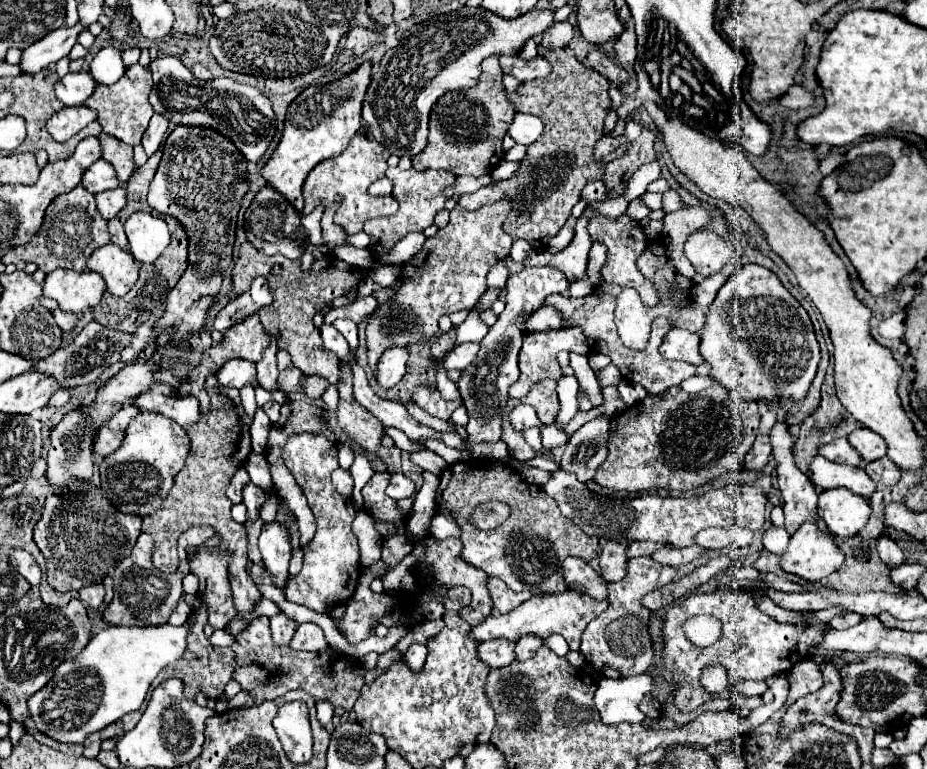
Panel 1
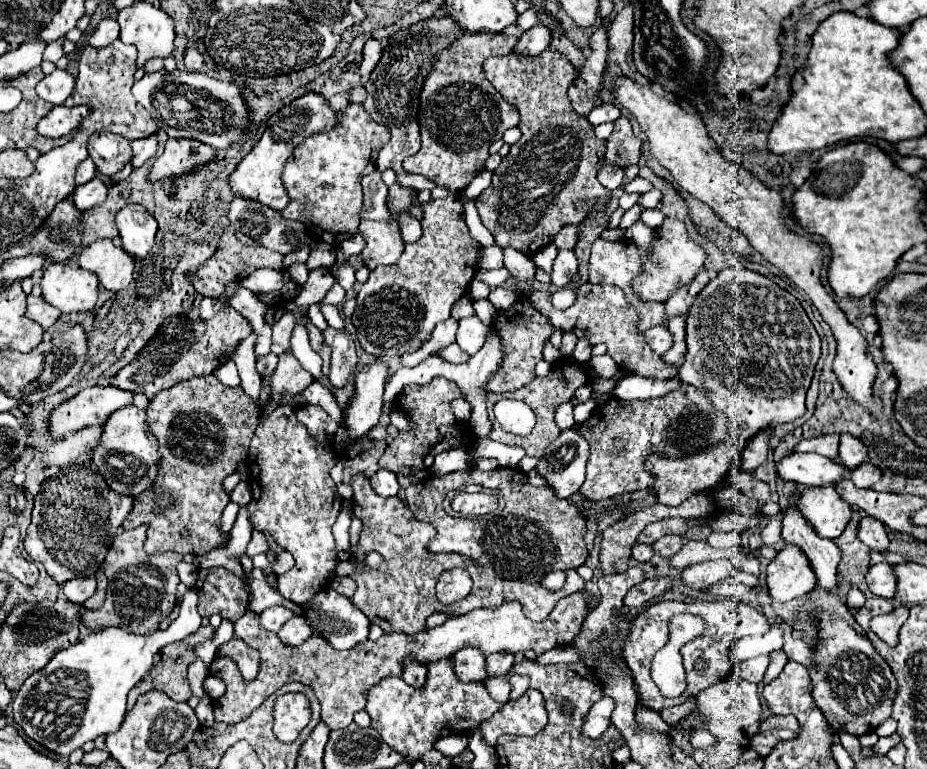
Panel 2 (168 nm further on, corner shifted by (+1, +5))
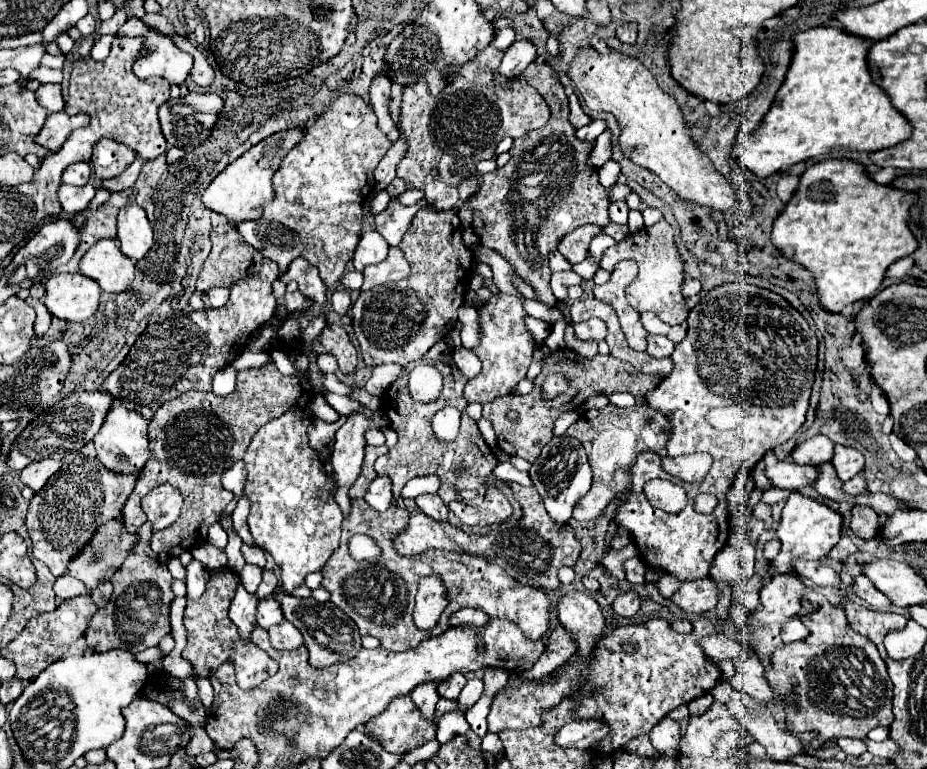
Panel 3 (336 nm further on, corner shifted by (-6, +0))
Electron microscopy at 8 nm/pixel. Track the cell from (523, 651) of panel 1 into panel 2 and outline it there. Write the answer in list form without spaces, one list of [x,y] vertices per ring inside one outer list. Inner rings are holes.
[[[494,653],[492,657],[486,659],[486,677],[482,679],[482,683],[486,683],[488,679],[492,677],[500,677],[500,675],[506,675],[512,667],[512,661],[514,661],[514,655],[512,653]]]

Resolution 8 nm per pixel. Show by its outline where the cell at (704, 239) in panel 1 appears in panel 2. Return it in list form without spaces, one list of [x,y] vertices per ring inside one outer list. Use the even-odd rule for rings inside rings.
[[[666,217],[662,221],[662,225],[656,229],[650,251],[652,253],[648,255],[644,249],[638,247],[642,271],[630,283],[632,291],[638,295],[640,301],[666,303],[676,289],[688,285],[694,279],[694,275],[702,269],[702,265],[706,261],[706,253],[702,251],[702,247],[698,247],[692,239],[688,239],[688,235],[684,231],[684,223],[678,219],[670,219],[670,217]]]

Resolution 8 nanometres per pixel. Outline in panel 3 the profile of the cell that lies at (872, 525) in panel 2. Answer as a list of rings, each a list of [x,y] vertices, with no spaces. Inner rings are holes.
[[[853,506],[851,514],[853,514],[851,530],[859,540],[867,542],[867,540],[879,538],[881,522],[879,522],[879,516],[877,516],[877,512],[873,508],[869,508],[869,506]]]

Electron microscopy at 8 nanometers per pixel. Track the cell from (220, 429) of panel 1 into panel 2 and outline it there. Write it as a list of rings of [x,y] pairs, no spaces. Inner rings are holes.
[[[284,353],[278,357],[278,365],[272,375],[262,377],[262,391],[260,399],[250,399],[242,387],[224,387],[214,375],[208,377],[196,377],[184,383],[176,383],[174,387],[160,391],[146,407],[146,421],[148,431],[158,439],[158,453],[160,453],[160,471],[154,479],[152,489],[148,487],[144,493],[134,497],[132,511],[124,519],[124,529],[134,529],[140,523],[148,523],[148,537],[144,543],[146,553],[162,553],[162,551],[176,551],[176,553],[192,553],[192,555],[204,555],[216,547],[220,547],[220,517],[224,507],[228,505],[230,497],[222,489],[222,479],[226,475],[232,475],[236,465],[246,457],[248,445],[252,439],[252,433],[256,431],[258,423],[264,421],[274,409],[282,405],[282,397],[286,393],[298,395],[314,381],[314,377],[300,367],[298,359],[292,353]],[[170,491],[174,495],[174,503],[164,509],[164,513],[154,513],[152,505],[156,499],[156,493]]]

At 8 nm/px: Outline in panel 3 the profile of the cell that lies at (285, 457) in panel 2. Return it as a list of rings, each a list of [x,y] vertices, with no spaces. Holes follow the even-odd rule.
[[[307,410],[285,412],[267,422],[253,436],[243,458],[247,468],[245,496],[251,500],[247,518],[249,532],[261,548],[265,548],[281,568],[281,584],[285,592],[305,584],[305,576],[325,566],[339,546],[343,514],[333,498],[333,482],[319,460],[319,454],[307,442],[307,426],[313,416]]]

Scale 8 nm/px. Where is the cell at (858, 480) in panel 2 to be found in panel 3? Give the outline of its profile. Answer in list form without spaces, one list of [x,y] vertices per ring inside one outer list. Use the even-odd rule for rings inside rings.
[[[857,474],[855,478],[851,478],[851,480],[845,482],[845,492],[853,494],[853,496],[857,496],[857,494],[861,494],[865,490],[867,490],[867,480],[863,478],[863,474]]]

